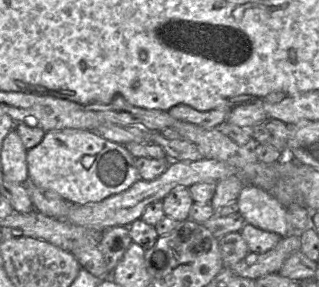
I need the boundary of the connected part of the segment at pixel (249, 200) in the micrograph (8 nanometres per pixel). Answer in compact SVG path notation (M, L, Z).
M245 184L237 199L239 213L247 224L281 237L290 234L286 207L273 196L256 186Z

